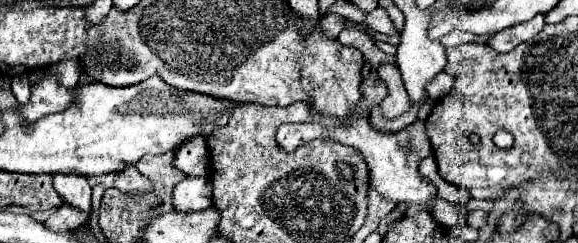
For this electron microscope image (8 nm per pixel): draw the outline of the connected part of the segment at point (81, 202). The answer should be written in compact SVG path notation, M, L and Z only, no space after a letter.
M57 174L53 176L53 184L65 204L91 214L91 186L85 176Z

